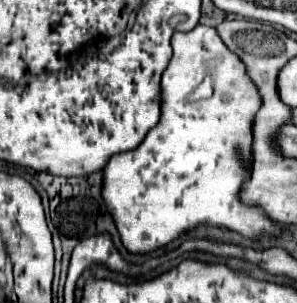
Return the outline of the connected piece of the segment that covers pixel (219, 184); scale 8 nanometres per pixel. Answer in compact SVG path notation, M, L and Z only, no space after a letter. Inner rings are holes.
M196 25L188 33L174 33L172 49L174 55L162 75L160 123L146 135L138 149L114 155L104 167L102 197L118 225L122 243L132 253L148 253L162 245L168 245L180 233L204 223L234 229L244 237L256 237L256 233L260 231L276 233L278 225L274 225L266 213L262 213L260 209L244 207L236 199L238 185L242 185L242 181L248 177L252 119L260 109L258 91L246 77L244 63L232 51L228 51L228 47L218 37L216 29L206 25ZM206 77L212 79L212 97L188 103L188 95Z

